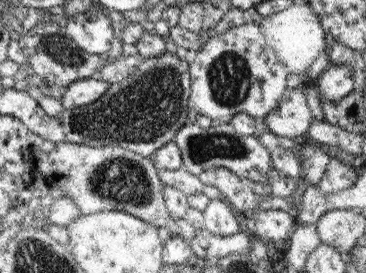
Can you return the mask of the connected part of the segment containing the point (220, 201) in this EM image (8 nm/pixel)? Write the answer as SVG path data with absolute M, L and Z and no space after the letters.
M214 193L206 205L204 222L206 229L211 234L231 236L239 234L244 228L244 220L238 216L237 208L231 199L222 193Z

